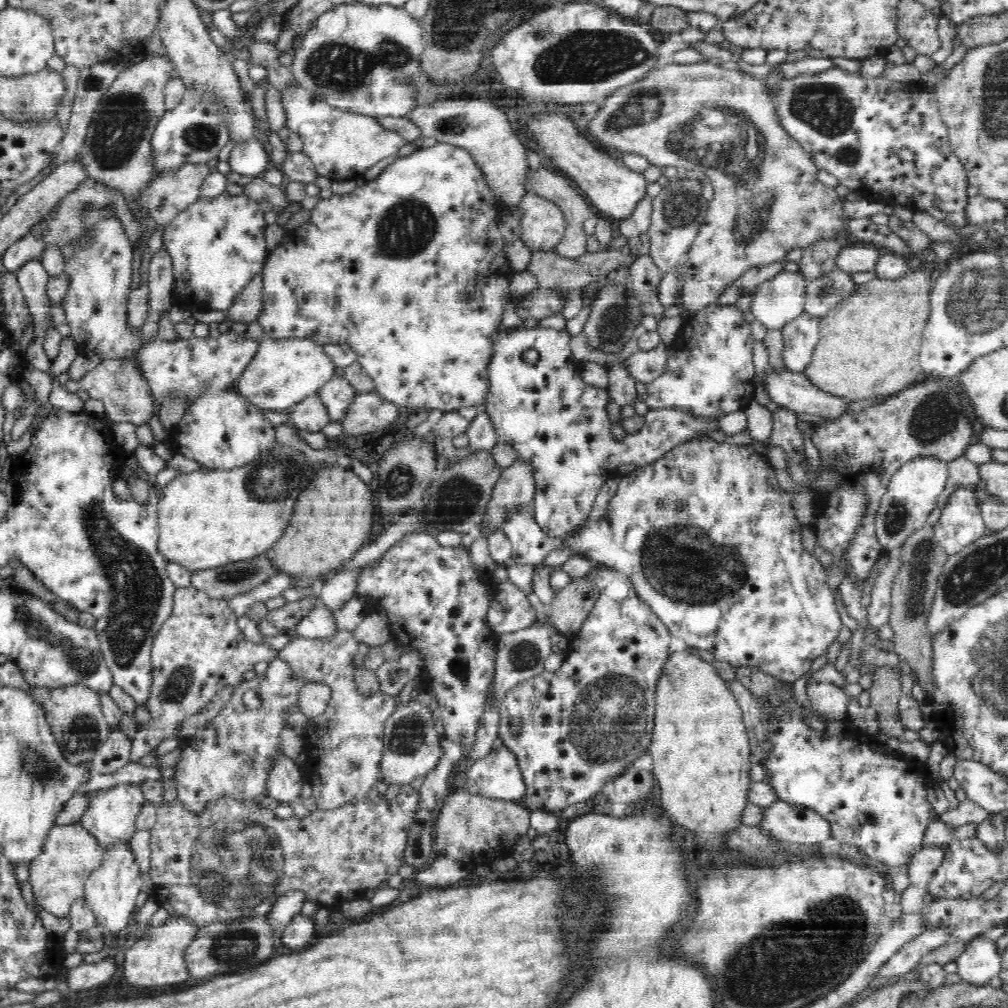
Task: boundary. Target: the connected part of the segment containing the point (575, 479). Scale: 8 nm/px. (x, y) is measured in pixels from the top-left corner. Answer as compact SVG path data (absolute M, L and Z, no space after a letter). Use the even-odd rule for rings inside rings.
M550 327L533 329L517 328L513 332L498 332L492 342L489 379L491 380L491 405L486 404L486 412L491 416L500 441L516 447L519 460L531 460L535 463L537 495L532 502L533 515L542 530L552 538L558 538L566 532L574 531L588 518L592 505L600 490L600 472L604 470L626 469L629 464L638 468L666 459L674 450L684 448L692 441L710 439L710 434L721 430L719 417L692 414L678 408L650 410L644 416L644 428L634 436L628 434L621 441L612 436L612 421L608 417L610 395L607 389L584 386L580 371L570 358L570 335L566 330L558 331ZM536 349L540 358L537 365L528 365L521 356L525 350Z

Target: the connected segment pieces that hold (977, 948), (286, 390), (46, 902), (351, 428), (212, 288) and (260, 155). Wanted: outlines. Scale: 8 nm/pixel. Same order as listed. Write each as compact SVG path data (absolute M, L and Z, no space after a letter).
M973 938L957 957L957 974L968 984L988 984L1003 967L1002 955L998 950L994 940Z
M265 337L260 342L258 353L255 354L250 364L244 369L234 388L254 406L259 406L263 410L270 410L270 412L290 411L296 404L306 401L308 397L318 395L324 384L335 375L334 370L336 370L336 367L332 364L330 358L326 356L326 353L322 351L322 345L320 344L298 340L273 341Z
M80 823L72 826L52 827L40 854L36 855L28 865L19 864L14 867L14 875L21 884L30 882L37 905L59 917L68 917L72 905L85 898L85 881L97 870L104 858L104 848L98 845L94 837L88 836Z
M375 392L362 393L354 397L346 414L336 421L342 426L343 436L360 436L392 424L398 416L398 409Z
M228 193L192 204L170 226L163 246L173 258L174 299L193 314L207 310L230 313L238 296L263 276L270 255L266 248L265 213L248 197Z
M250 138L237 143L228 160L234 173L258 178L271 169L271 161L264 143Z

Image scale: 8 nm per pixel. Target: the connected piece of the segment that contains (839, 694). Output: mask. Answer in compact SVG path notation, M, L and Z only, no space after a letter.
M810 682L806 686L809 702L818 711L844 722L847 713L846 692L830 682Z

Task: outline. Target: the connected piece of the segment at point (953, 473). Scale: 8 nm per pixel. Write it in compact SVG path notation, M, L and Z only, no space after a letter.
M962 457L949 462L949 477L946 488L939 498L939 508L944 508L952 495L960 489L976 491L979 486L980 477L978 477L978 465L967 457Z

